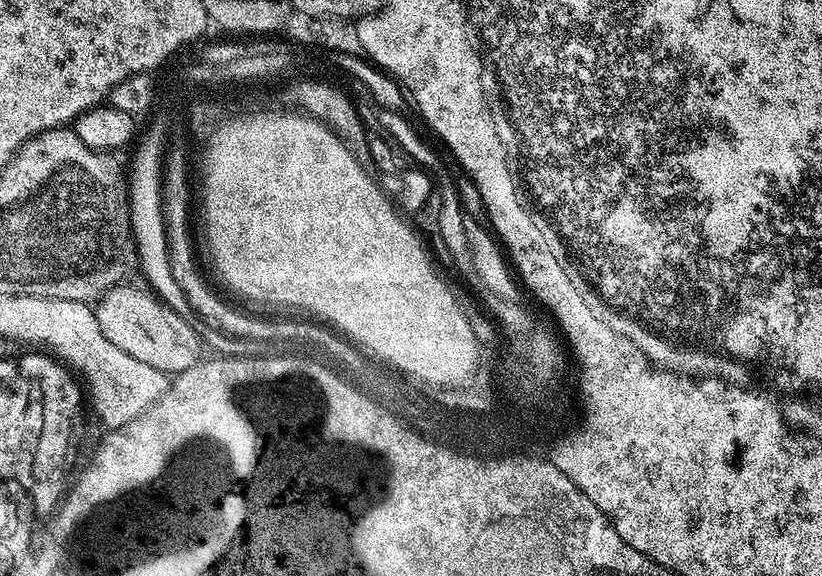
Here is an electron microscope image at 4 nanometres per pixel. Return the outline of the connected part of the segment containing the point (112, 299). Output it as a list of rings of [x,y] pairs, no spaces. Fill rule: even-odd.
[[[125,282],[111,288],[95,301],[94,311],[98,326],[102,326],[102,334],[106,334],[118,350],[126,350],[130,358],[138,358],[138,362],[146,362],[146,366],[154,366],[154,370],[165,374],[185,372],[197,364],[202,356],[200,335],[151,291],[143,287],[131,288],[130,284]]]

